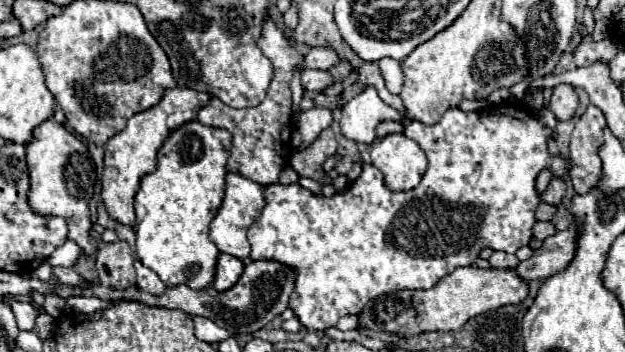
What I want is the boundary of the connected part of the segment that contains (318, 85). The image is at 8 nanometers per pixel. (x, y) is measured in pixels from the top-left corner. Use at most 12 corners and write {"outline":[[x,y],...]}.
{"outline":[[302,71],[302,85],[308,91],[322,91],[332,85],[326,71]]}

